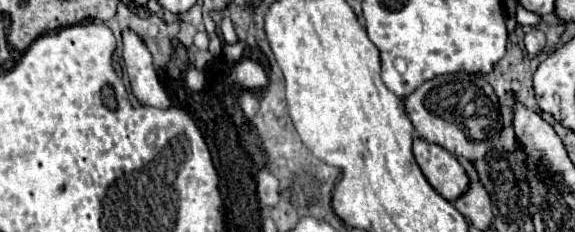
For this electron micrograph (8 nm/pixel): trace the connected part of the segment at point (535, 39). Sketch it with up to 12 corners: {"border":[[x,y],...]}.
{"border":[[534,29],[524,37],[526,51],[536,55],[546,45],[546,35]]}

